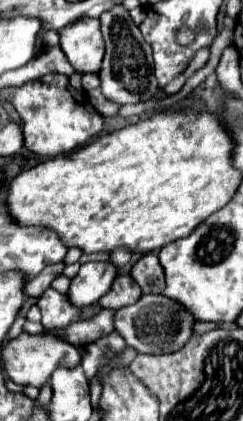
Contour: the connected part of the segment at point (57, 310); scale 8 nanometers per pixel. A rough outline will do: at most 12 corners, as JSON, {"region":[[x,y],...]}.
{"region":[[47,288],[37,306],[45,328],[87,320],[99,306],[75,308],[67,296]]}

